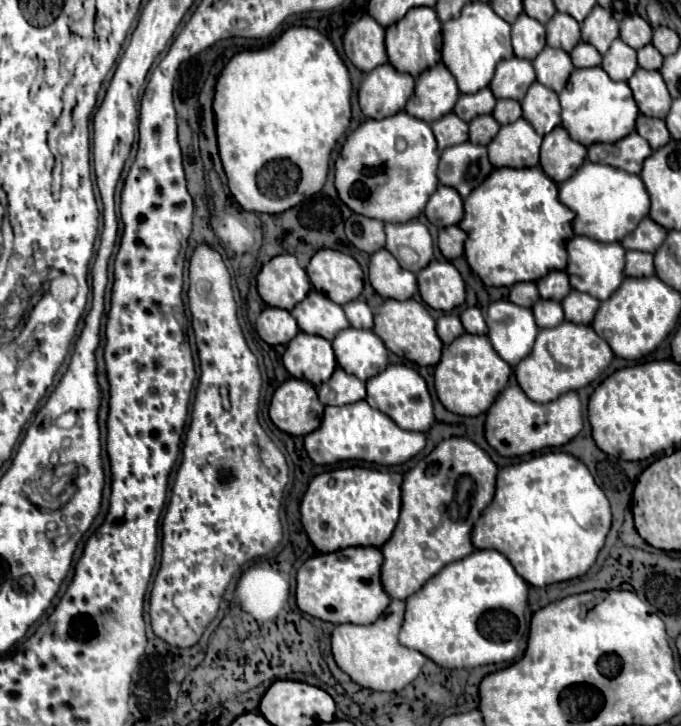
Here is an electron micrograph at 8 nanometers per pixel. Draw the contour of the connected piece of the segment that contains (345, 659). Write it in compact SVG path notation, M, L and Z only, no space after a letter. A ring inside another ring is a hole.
M394 599L382 613L382 617L370 625L354 625L354 623L336 625L332 633L332 655L338 667L344 673L348 673L352 681L374 691L404 689L418 677L422 665L426 663L426 657L418 651L400 645L398 631L402 627L402 619L404 619L404 601Z

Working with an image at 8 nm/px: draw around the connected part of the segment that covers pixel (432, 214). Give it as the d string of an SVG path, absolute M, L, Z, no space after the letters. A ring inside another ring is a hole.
M440 185L440 187L432 193L432 197L428 199L426 217L428 217L428 221L434 223L436 227L456 225L456 223L460 223L462 215L464 215L462 199L460 199L458 191L452 191L452 187Z

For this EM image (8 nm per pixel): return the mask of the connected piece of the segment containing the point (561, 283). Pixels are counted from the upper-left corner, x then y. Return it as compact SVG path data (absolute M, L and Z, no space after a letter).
M552 271L552 275L546 275L538 283L538 291L540 291L540 297L542 299L562 301L570 293L570 289L572 287L570 287L568 273L566 271Z

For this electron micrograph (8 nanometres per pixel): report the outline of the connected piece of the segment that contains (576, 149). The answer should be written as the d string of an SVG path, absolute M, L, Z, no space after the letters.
M554 127L542 141L540 167L544 173L560 183L576 173L580 163L586 161L586 147L570 139L564 127Z

